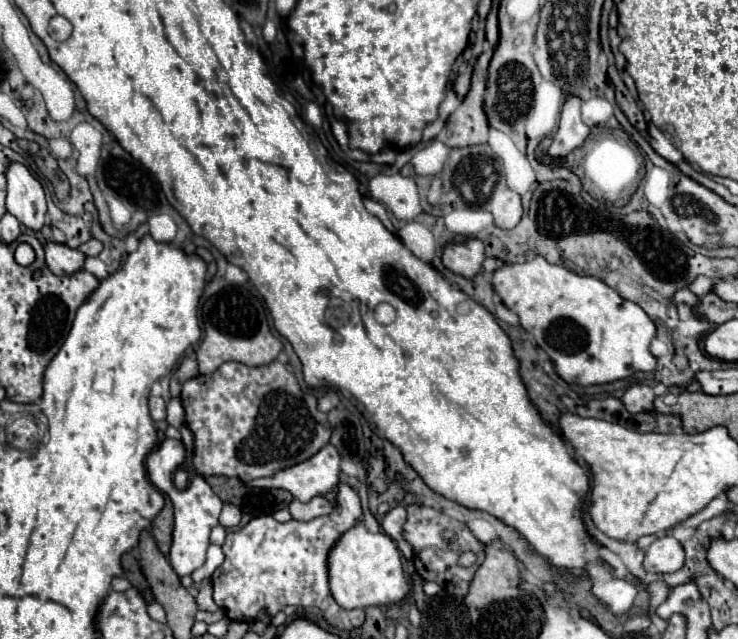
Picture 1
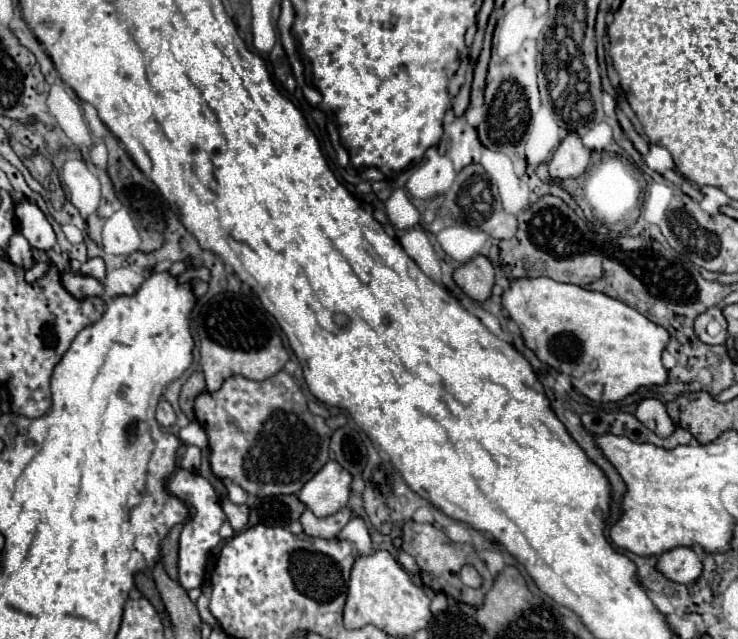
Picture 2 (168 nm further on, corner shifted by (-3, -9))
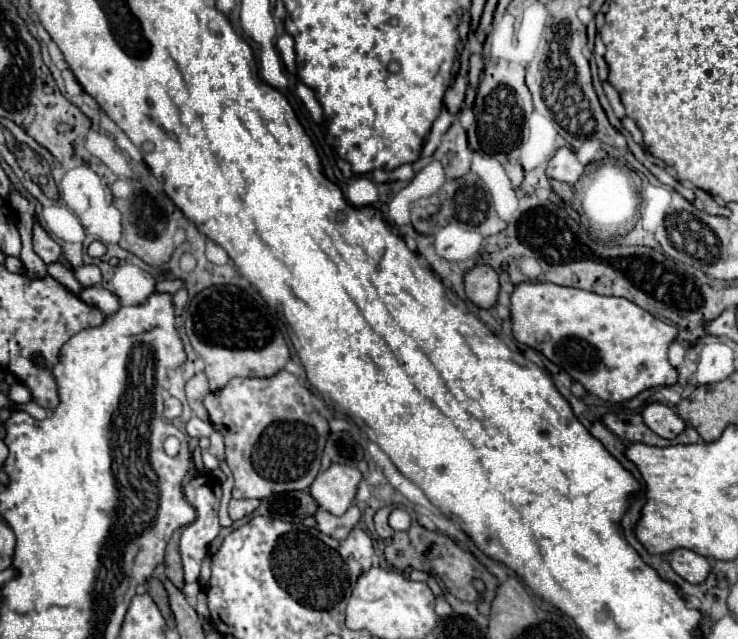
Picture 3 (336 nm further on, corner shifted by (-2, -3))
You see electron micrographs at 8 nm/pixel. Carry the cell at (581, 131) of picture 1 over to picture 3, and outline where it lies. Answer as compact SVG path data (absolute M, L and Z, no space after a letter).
M561 147L547 165L547 177L561 183L573 185L581 175L583 175L583 165L577 161L575 153L567 147Z

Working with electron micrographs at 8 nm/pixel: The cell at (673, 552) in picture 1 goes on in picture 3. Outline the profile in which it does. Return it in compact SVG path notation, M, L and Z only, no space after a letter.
M677 549L671 553L671 567L689 583L703 583L711 571L707 557L689 549Z

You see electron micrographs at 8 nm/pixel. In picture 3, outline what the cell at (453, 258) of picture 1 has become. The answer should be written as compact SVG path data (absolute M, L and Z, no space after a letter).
M477 265L465 275L467 297L481 309L491 309L499 297L499 279L493 267Z

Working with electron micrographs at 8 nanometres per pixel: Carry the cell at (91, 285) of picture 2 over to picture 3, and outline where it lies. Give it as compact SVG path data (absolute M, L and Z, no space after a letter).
M87 287L87 289L81 291L79 297L83 301L87 301L87 305L93 305L93 307L101 309L107 317L109 315L115 315L117 309L121 307L119 305L119 299L113 293L109 293L107 289L103 289L103 287Z

